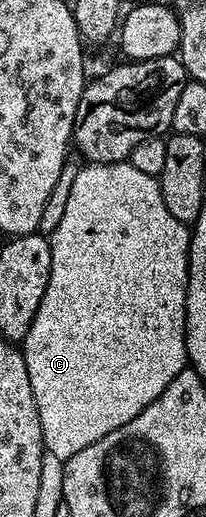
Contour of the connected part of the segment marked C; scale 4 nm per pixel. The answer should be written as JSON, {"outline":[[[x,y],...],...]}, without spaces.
{"outline":[[[128,162],[119,164],[84,165],[73,176],[69,184],[69,193],[65,196],[65,205],[61,208],[61,217],[57,220],[53,232],[49,236],[51,246],[51,274],[47,278],[47,290],[43,290],[43,298],[39,302],[39,310],[35,310],[35,318],[27,330],[23,341],[23,355],[27,362],[27,378],[31,378],[31,394],[35,394],[35,410],[39,410],[39,426],[43,430],[43,442],[46,452],[55,454],[63,461],[70,460],[79,450],[91,446],[91,442],[99,442],[111,430],[119,430],[119,426],[131,422],[167,386],[171,386],[171,378],[182,372],[187,366],[185,350],[185,307],[187,306],[187,290],[189,289],[189,242],[190,229],[179,218],[171,215],[171,210],[163,202],[160,179],[151,174],[142,174]]]}

